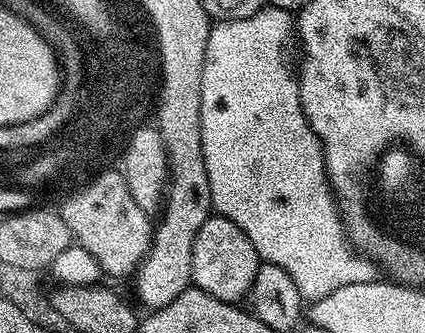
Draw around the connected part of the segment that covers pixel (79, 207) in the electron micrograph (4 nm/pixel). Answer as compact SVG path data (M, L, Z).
M102 169L97 172L98 175L91 183L83 185L79 191L74 191L60 207L60 214L63 221L68 225L73 235L73 242L77 246L88 249L88 253L92 253L92 257L96 257L96 261L100 265L103 276L111 275L114 279L122 279L131 274L142 262L150 251L150 240L152 238L152 219L144 209L140 209L140 205L136 205L136 200L132 198L132 193L128 190L128 181L122 175L121 170L106 171L110 169Z

